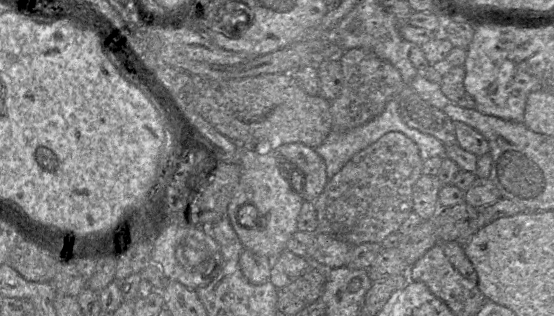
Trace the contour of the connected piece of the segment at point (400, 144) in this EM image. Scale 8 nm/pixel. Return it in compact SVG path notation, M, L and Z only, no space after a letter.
M388 132L379 138L376 142L355 154L343 168L328 180L323 192L313 202L318 220L317 232L322 232L331 235L335 238L341 239L351 246L357 246L363 243L377 243L380 244L388 235L397 232L401 224L408 218L413 211L412 189L416 181L422 175L423 161L421 159L419 148L417 144L401 132Z

